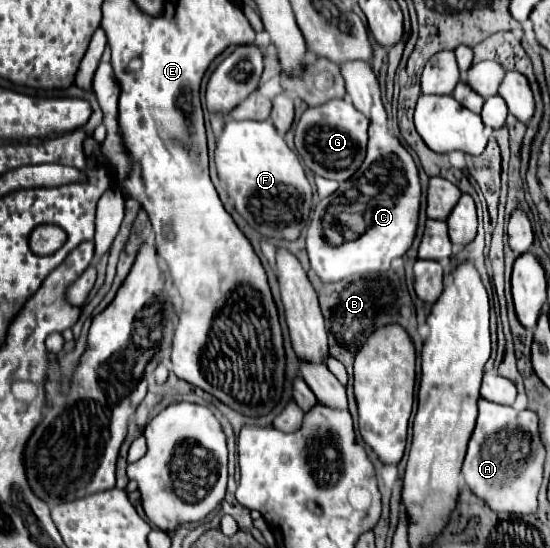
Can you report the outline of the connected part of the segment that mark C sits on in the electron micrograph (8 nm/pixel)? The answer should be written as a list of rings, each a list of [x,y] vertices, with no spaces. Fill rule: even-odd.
[[[364,61],[340,63],[340,73],[354,107],[370,119],[370,139],[368,155],[356,175],[340,183],[338,191],[322,199],[310,215],[306,231],[308,259],[310,267],[322,283],[344,280],[352,283],[388,271],[392,259],[402,257],[410,249],[416,235],[420,211],[418,169],[410,153],[386,127],[386,109],[382,105],[380,87],[370,65]],[[332,217],[336,219],[336,223],[332,223]]]

